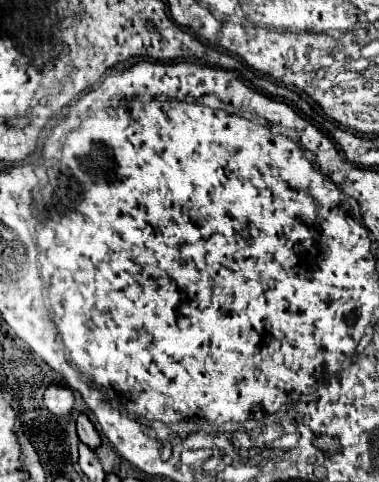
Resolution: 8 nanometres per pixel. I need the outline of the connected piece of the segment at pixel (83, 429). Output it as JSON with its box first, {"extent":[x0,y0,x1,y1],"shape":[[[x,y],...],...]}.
{"extent":[76,415,102,449],"shape":[[[80,415],[76,419],[76,425],[78,425],[78,437],[84,445],[88,445],[90,449],[98,449],[102,445],[98,431],[94,429],[94,425],[90,423],[90,419],[86,415]]]}

